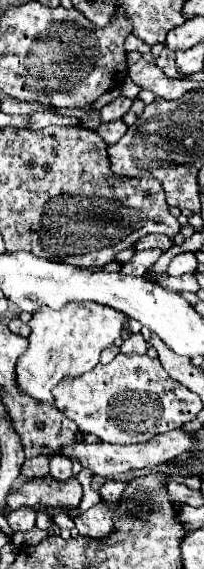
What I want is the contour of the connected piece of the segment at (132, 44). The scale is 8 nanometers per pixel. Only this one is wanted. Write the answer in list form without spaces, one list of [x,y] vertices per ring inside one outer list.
[[[129,35],[129,37],[125,39],[125,49],[127,49],[127,51],[139,51],[139,53],[147,53],[151,47],[149,47],[147,43],[143,43],[141,39],[137,39],[135,35]]]

